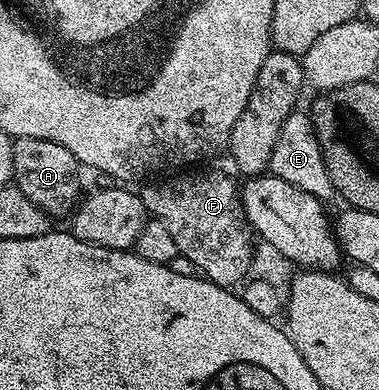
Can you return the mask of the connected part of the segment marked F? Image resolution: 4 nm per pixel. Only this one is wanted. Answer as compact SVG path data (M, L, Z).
M193 170L185 172L183 176L177 176L157 184L151 184L140 189L139 195L145 204L148 213L159 218L166 224L166 228L173 235L173 242L179 250L179 254L188 258L208 281L217 283L224 288L236 287L245 279L245 275L253 258L253 232L244 216L242 195L238 186L225 174L207 170L197 172Z

